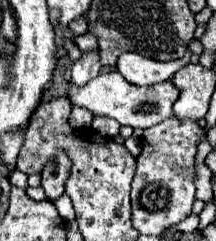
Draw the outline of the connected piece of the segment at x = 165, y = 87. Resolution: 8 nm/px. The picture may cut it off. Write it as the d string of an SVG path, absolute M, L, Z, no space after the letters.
M116 70L98 74L94 80L90 80L82 88L74 88L74 84L68 84L68 86L70 86L70 102L74 106L84 106L92 114L110 116L116 122L120 122L122 126L130 126L130 128L150 128L150 126L174 116L172 106L180 96L178 88L170 80L150 86L150 88L138 88L138 86L126 82L120 76L120 72L116 72Z

